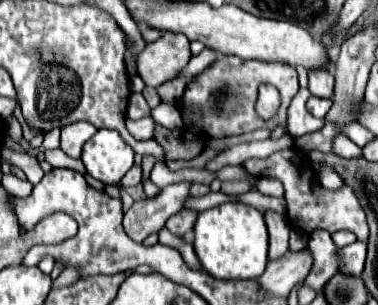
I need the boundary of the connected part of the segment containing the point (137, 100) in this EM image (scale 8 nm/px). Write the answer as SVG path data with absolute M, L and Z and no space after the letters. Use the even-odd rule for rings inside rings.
M132 93L128 105L128 117L146 117L146 115L150 115L150 107L146 99L142 97L142 93Z

